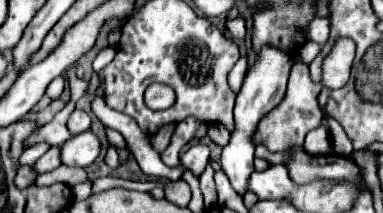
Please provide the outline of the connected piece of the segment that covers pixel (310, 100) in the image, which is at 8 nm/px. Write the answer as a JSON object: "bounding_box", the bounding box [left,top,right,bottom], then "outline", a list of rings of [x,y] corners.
{"bounding_box":[255,62,323,152],"outline":[[[295,62],[293,68],[291,68],[291,76],[289,76],[289,86],[287,86],[285,100],[283,100],[277,108],[273,108],[273,110],[259,122],[259,128],[257,128],[257,134],[255,134],[255,144],[263,142],[269,152],[283,152],[283,150],[301,146],[305,134],[307,134],[311,128],[317,128],[317,126],[321,124],[321,120],[323,120],[321,108],[319,108],[319,104],[317,104],[319,92],[321,92],[321,84],[315,84],[315,82],[311,80],[311,74],[309,74],[307,64]]]}

